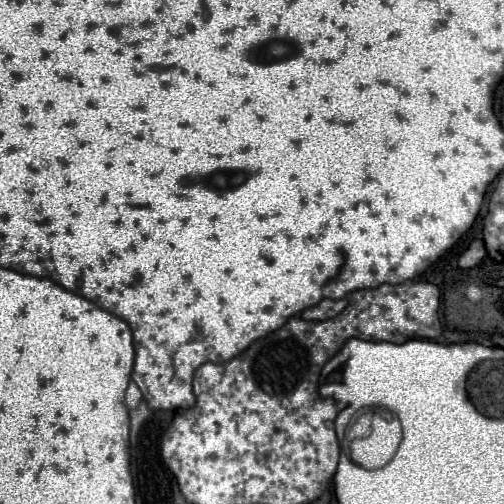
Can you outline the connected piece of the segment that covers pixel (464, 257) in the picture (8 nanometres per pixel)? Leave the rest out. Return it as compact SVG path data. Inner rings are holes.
M473 240L473 242L469 244L469 248L461 254L459 266L461 266L461 268L473 268L473 266L477 266L483 258L485 258L483 240Z

